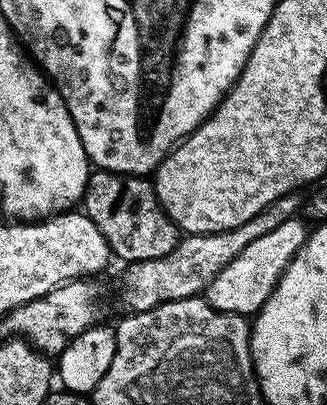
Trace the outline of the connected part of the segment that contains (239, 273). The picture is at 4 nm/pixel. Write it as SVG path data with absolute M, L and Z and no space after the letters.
M297 217L278 225L278 229L257 237L248 248L238 253L238 257L234 257L234 261L230 261L230 265L226 265L226 269L222 269L222 273L218 273L218 277L214 277L214 281L210 281L206 292L209 305L222 313L255 316L262 309L262 305L266 305L270 293L274 293L282 273L309 234L309 224L303 218Z

